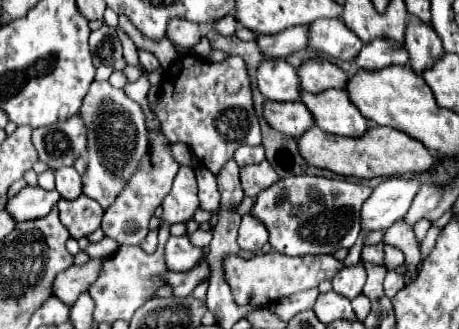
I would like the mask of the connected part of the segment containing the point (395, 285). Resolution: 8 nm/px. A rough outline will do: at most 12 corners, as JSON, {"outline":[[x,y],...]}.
{"outline":[[397,274],[385,278],[385,296],[393,296],[405,286]]}

